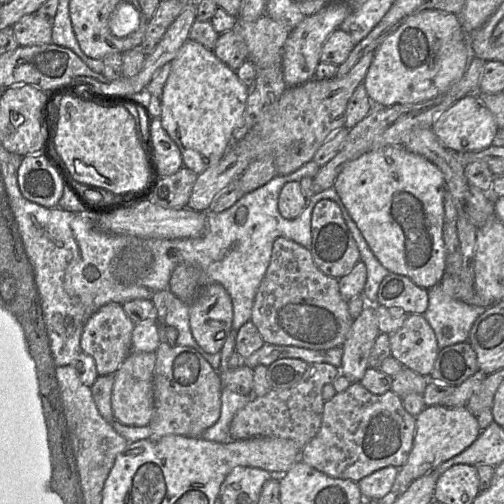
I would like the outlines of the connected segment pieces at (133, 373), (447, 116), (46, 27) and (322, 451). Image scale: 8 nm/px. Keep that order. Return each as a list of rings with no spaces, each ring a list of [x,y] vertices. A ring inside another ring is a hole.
[[[134,352],[127,356],[114,373],[111,406],[116,420],[127,426],[147,426],[154,414],[155,352]]]
[[[468,94],[437,116],[431,126],[437,139],[454,152],[472,152],[485,149],[495,143],[498,126],[493,115],[476,94]]]
[[[33,13],[14,23],[12,29],[19,46],[53,44],[52,24],[52,18]]]
[[[359,382],[324,401],[322,422],[317,434],[300,452],[300,460],[328,476],[358,482],[387,466],[400,468],[408,458],[416,431],[416,417],[408,413],[400,398],[389,390],[382,395],[370,393]]]

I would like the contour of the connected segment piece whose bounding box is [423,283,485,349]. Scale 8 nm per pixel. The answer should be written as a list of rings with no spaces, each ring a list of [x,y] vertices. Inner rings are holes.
[[[438,283],[428,289],[428,307],[423,316],[434,330],[439,349],[443,349],[456,343],[466,342],[474,322],[484,309],[451,298],[443,292]],[[444,326],[452,329],[451,336],[443,335]]]

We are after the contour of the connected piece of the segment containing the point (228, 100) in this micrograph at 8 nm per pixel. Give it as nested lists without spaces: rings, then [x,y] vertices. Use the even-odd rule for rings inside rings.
[[[190,40],[170,63],[171,71],[160,96],[161,123],[178,146],[183,167],[200,174],[227,152],[233,132],[241,126],[248,88],[212,50]]]

